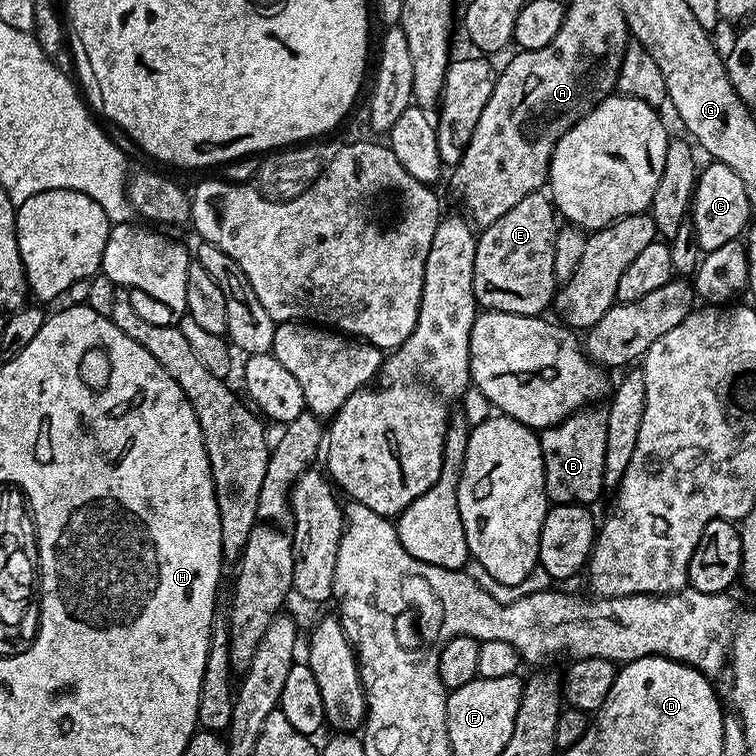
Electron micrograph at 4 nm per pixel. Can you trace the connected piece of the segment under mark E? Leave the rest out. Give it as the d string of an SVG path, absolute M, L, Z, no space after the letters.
M543 191L532 192L526 198L516 200L513 208L508 208L485 232L481 231L476 237L476 253L474 254L474 294L476 303L481 309L493 312L509 312L510 314L522 314L523 316L539 316L549 311L554 297L558 291L558 283L554 272L554 254L556 248L556 234L558 231L558 213L549 197Z

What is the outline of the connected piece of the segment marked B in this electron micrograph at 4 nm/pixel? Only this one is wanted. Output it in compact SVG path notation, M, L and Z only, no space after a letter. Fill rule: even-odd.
M589 406L572 413L560 424L539 433L542 462L544 463L544 492L552 504L595 505L595 500L606 492L604 467L606 466L607 411Z

